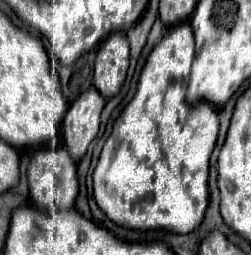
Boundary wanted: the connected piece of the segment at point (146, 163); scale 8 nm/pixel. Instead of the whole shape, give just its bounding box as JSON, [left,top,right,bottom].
[93,24,219,234]

